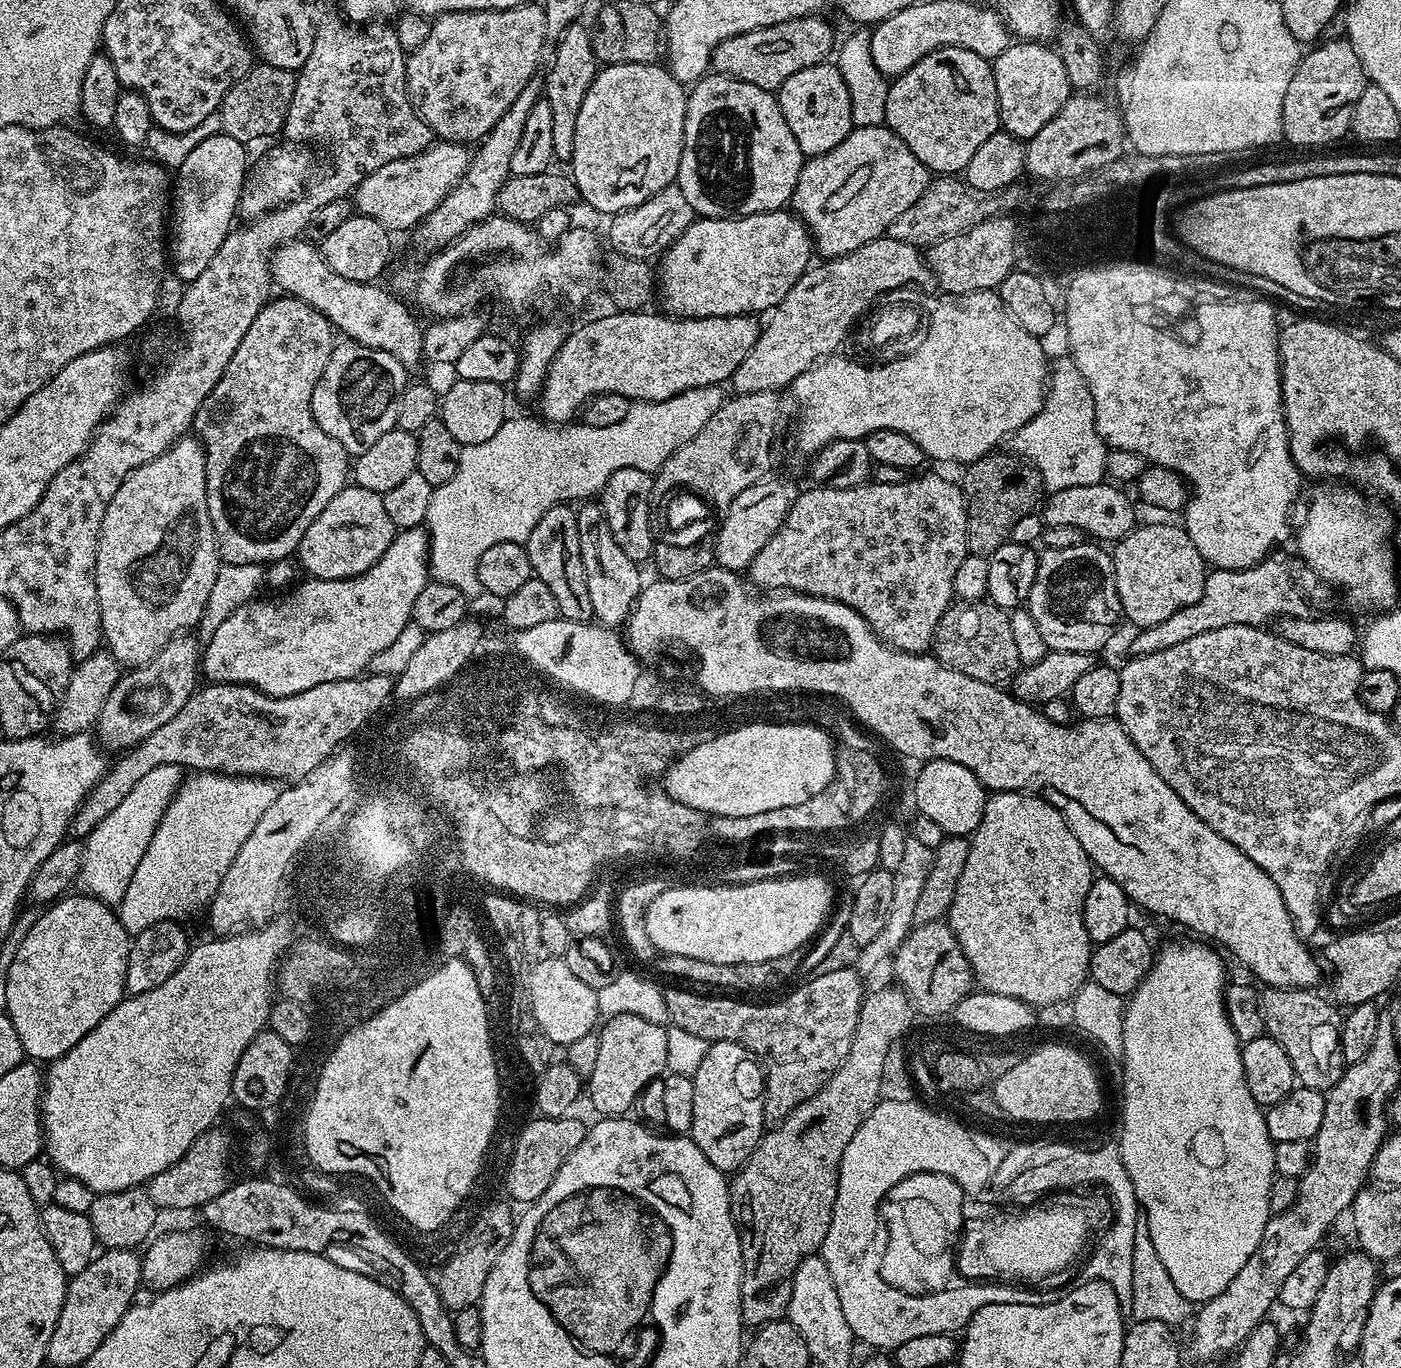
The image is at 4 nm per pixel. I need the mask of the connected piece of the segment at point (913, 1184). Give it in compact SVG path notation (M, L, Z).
M940 1172L912 1173L887 1192L880 1204L887 1238L880 1270L888 1284L913 1296L929 1295L949 1285L955 1267L954 1247L963 1229L964 1203L961 1187Z

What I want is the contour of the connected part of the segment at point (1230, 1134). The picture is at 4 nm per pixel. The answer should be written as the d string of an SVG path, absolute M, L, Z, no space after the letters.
M1196 938L1188 939L1192 940L1176 940L1173 944L1166 945L1161 952L1159 949L1155 953L1152 968L1146 974L1146 978L1132 991L1131 996L1127 997L1124 1006L1124 1046L1122 1049L1122 1057L1124 1056L1124 1117L1120 1120L1121 1128L1118 1147L1122 1158L1122 1166L1126 1166L1126 1174L1130 1174L1130 1182L1134 1182L1134 1194L1138 1203L1140 1203L1143 1219L1145 1221L1148 1219L1147 1240L1154 1246L1154 1250L1158 1250L1158 1258L1162 1261L1162 1266L1166 1266L1166 1271L1170 1273L1174 1286L1178 1286L1178 1291L1181 1292L1182 1298L1191 1300L1193 1305L1199 1306L1204 1301L1222 1294L1222 1290L1226 1290L1226 1286L1230 1286L1230 1282L1234 1282L1234 1274L1238 1274L1238 1270L1242 1270L1242 1266L1246 1266L1246 1258L1250 1258L1250 1254L1254 1254L1258 1250L1258 1246L1262 1242L1262 1234L1266 1230L1270 1217L1273 1215L1270 1210L1270 1182L1277 1175L1276 1167L1274 1166L1274 1142L1266 1130L1266 1122L1264 1121L1265 1109L1258 1102L1254 1102L1254 1098L1250 1094L1250 1086L1246 1086L1244 1071L1242 1070L1242 1058L1240 1057L1242 1045L1240 1039L1234 1034L1234 1030L1228 1021L1228 1012L1224 1009L1226 979L1224 980L1224 964L1220 961L1221 953L1211 943L1201 942Z

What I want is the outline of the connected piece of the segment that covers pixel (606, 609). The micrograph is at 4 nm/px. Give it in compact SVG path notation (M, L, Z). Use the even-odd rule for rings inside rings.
M584 502L576 508L576 521L578 522L578 534L580 535L580 549L582 550L582 566L586 570L586 587L590 589L590 606L592 615L601 625L620 626L628 619L632 608L636 604L636 599L640 597L642 579L637 561L626 558L626 553L622 551L622 546L614 542L610 534L610 522L606 522L606 514L601 510L599 503Z

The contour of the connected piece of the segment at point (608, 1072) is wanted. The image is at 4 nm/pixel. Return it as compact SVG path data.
M618 1014L609 1016L599 1025L598 1062L594 1070L586 1078L586 1100L600 1111L604 1118L620 1118L632 1108L632 1103L640 1096L640 1091L651 1080L659 1081L668 1067L668 1028L663 1024L655 1024L638 1014Z

